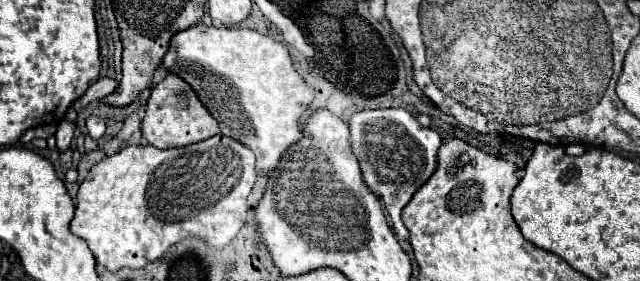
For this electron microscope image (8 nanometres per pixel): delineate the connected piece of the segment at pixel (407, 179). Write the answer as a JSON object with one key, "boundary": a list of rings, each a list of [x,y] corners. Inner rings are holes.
{"boundary":[[[404,108],[386,110],[364,110],[350,118],[352,150],[360,160],[362,176],[368,188],[384,202],[388,210],[396,236],[408,242],[408,230],[400,220],[402,208],[410,202],[412,194],[430,178],[436,166],[436,150],[442,138],[432,128],[422,128],[420,122]]]}

